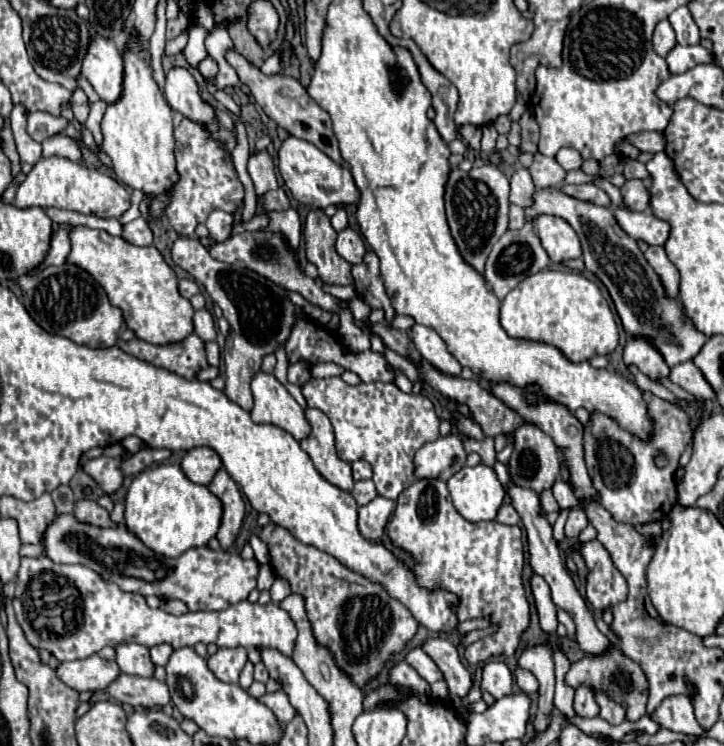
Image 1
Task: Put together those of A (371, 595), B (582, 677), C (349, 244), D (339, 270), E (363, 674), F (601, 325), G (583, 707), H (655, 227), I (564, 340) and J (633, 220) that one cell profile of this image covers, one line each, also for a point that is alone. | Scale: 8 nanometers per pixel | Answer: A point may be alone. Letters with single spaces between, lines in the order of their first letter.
A E
B
C
D
F I
G
H J

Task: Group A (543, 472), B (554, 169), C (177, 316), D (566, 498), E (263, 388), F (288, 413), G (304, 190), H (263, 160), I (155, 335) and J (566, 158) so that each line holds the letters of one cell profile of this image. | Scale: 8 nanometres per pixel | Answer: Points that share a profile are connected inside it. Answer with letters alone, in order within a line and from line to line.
A
B
C I
D
E F
G
H
J

